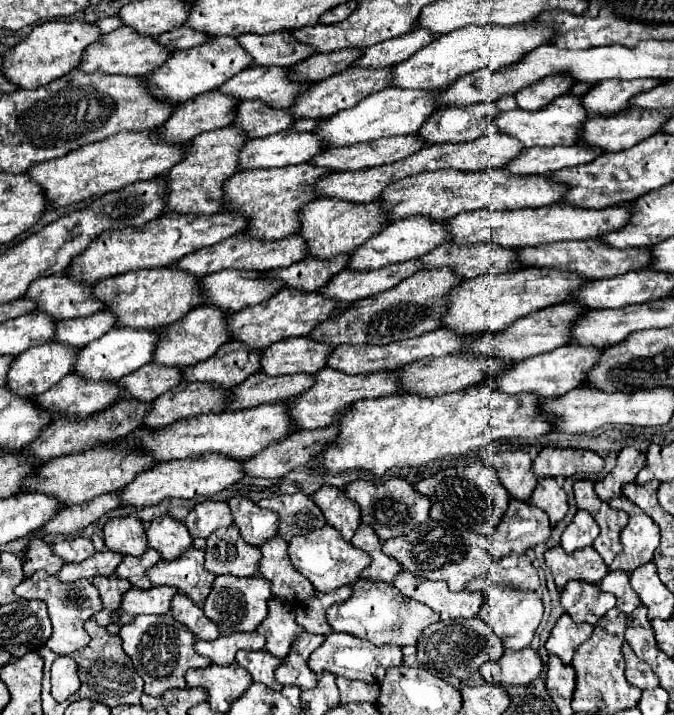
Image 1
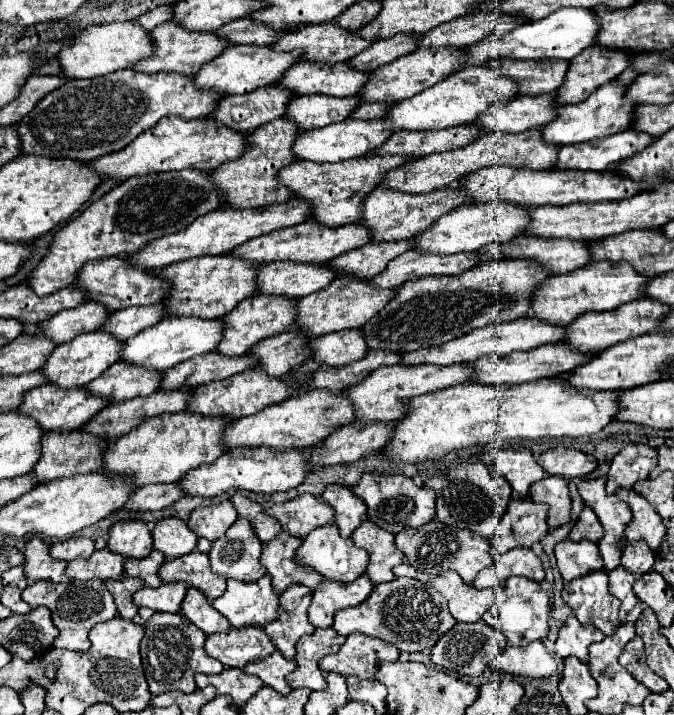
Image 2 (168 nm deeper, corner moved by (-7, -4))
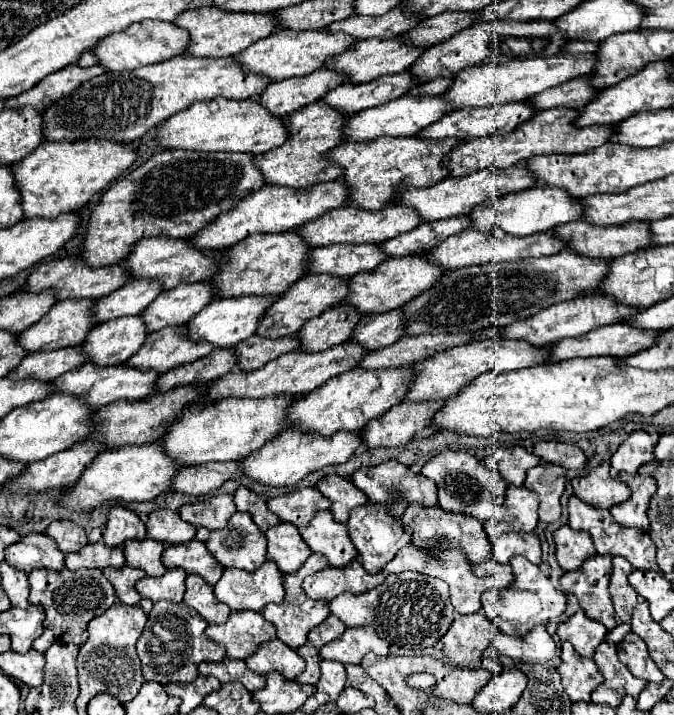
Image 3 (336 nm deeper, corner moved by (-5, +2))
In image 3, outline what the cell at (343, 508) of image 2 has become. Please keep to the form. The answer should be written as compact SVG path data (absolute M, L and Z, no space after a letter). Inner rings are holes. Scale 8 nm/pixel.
M329 475L321 479L317 483L317 489L331 501L331 513L339 523L347 523L347 517L353 507L367 503L367 497L359 489L355 489L349 479L339 475Z

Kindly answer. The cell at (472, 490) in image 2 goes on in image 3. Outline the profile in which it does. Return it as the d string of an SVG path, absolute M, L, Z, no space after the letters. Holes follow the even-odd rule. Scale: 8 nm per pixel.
M443 451L429 459L421 475L437 483L437 497L439 497L439 507L451 513L463 513L477 517L481 523L487 523L495 509L503 505L503 493L507 489L507 483L503 481L499 471L489 469L481 461L477 461L473 455L463 453L463 451Z

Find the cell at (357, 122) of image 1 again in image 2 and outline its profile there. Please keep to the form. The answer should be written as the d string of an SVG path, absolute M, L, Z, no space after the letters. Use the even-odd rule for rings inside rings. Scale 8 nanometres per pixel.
M465 67L453 75L449 75L445 81L425 89L423 93L399 101L393 105L393 109L383 117L387 121L393 121L395 131L435 131L435 129L447 129L455 125L465 125L475 121L481 111L485 111L491 105L505 105L513 101L519 95L519 85L511 77L503 77L491 67Z

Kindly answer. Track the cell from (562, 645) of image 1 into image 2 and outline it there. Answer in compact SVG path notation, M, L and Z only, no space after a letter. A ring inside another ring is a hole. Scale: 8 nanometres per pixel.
M569 615L565 625L559 629L559 637L555 641L555 653L561 657L575 655L581 661L589 659L587 647L595 641L605 639L605 635L593 625L581 625L575 615Z

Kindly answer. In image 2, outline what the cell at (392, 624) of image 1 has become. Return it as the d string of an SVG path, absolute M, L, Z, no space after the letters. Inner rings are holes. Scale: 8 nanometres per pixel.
M397 577L389 583L375 585L371 597L365 603L337 611L333 621L333 627L345 637L351 633L363 633L387 641L395 645L399 651L407 651L407 653L433 649L435 643L453 625L455 619L447 609L445 597L435 587L423 585L417 579L409 579L409 577Z

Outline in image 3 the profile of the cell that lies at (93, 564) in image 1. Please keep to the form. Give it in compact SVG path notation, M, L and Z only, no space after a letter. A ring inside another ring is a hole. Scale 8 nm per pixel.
M103 541L99 543L87 543L81 551L65 555L65 567L69 571L81 569L81 567L95 567L95 569L105 569L105 567L123 567L125 557L121 547L109 547Z

